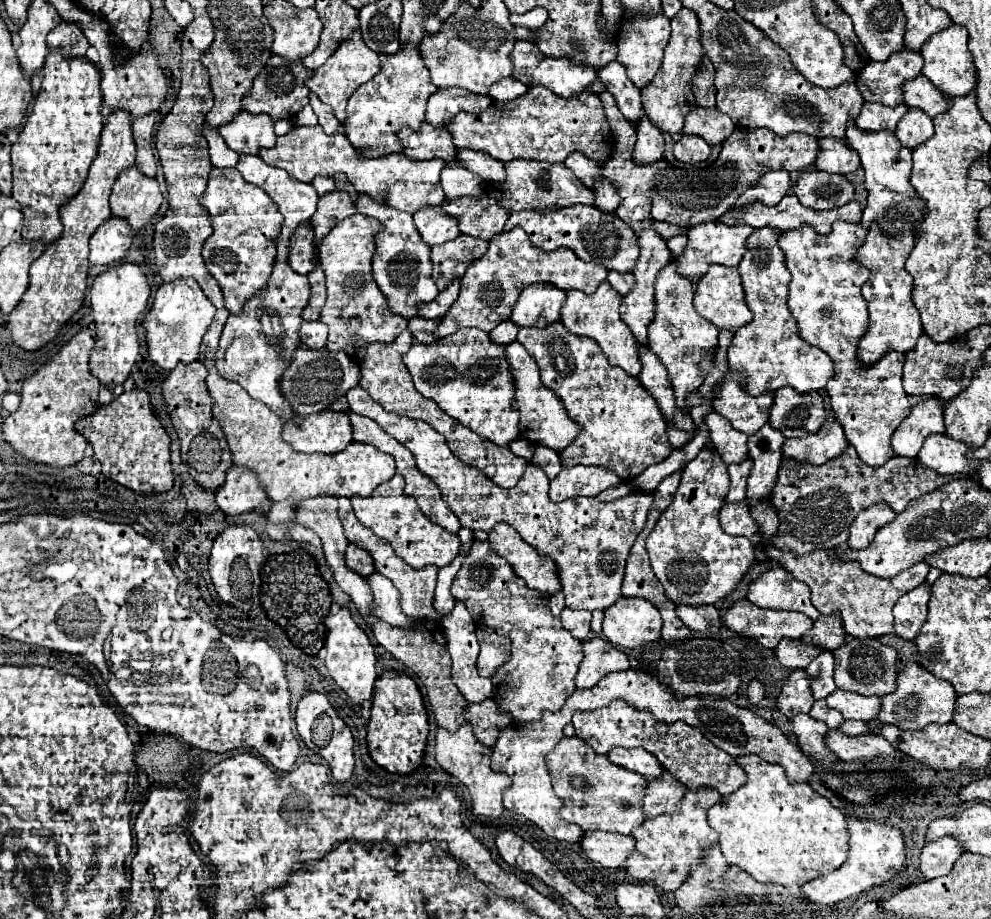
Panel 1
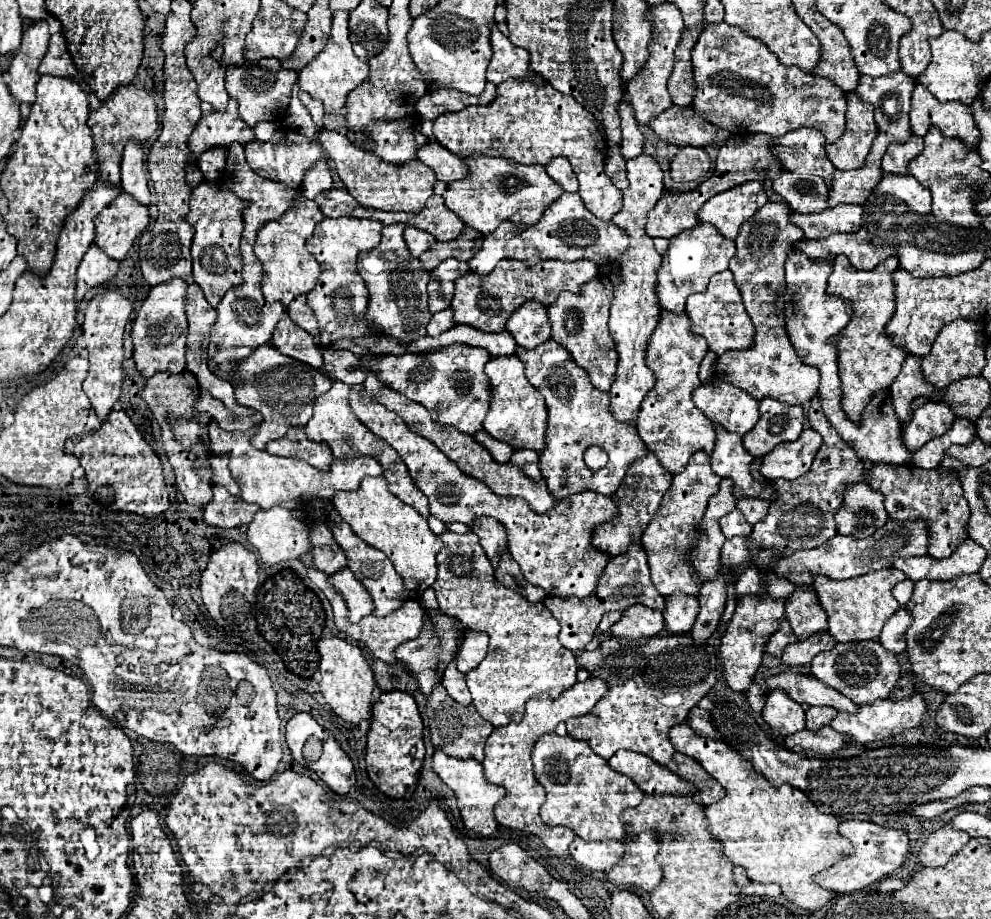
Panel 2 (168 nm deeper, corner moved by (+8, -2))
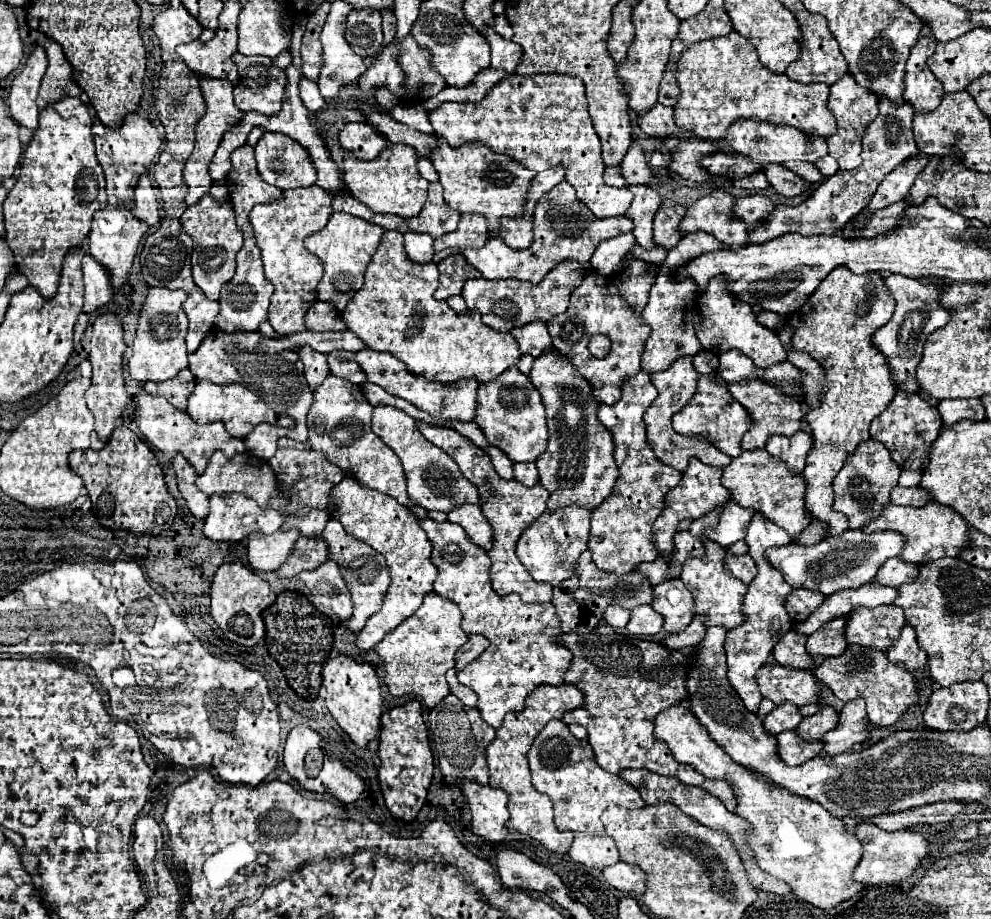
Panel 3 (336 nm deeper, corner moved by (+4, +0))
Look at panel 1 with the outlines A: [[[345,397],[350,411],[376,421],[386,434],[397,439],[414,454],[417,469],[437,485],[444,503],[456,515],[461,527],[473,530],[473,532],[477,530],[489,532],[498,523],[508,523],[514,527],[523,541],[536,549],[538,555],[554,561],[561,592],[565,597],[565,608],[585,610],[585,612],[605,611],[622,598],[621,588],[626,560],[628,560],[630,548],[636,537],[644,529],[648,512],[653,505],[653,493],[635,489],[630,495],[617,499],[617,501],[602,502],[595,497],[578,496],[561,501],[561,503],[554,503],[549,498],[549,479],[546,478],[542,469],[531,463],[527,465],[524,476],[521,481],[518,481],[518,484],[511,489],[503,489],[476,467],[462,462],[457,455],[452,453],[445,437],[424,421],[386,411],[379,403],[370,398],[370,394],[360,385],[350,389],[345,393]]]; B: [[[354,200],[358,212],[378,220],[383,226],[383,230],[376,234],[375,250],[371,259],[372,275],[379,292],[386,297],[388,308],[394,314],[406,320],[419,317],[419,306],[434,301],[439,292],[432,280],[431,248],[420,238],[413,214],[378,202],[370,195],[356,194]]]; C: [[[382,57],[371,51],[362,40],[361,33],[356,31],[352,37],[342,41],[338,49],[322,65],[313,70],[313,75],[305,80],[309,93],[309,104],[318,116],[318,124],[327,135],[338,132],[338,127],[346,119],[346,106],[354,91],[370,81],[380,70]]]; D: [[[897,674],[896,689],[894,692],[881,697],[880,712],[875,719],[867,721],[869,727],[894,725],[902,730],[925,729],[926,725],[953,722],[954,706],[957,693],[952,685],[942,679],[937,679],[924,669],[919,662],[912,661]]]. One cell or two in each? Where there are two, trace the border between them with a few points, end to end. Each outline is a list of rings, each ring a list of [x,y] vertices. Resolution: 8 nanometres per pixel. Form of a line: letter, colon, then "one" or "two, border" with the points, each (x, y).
A: one
B: one
C: two, border (311, 92), (330, 107), (334, 116), (341, 123)
D: one

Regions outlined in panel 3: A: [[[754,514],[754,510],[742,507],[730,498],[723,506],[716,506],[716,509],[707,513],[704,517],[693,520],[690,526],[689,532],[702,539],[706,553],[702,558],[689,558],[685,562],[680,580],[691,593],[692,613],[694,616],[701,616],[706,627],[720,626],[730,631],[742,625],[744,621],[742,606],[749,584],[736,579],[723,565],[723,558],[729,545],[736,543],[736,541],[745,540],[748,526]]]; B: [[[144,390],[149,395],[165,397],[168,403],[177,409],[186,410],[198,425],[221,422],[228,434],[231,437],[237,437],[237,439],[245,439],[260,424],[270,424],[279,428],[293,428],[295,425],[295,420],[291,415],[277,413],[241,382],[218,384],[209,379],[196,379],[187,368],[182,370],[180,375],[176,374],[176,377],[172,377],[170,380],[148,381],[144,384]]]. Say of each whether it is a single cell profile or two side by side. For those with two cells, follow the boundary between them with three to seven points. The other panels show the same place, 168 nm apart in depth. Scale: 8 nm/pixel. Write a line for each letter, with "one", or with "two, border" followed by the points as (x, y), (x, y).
A: two, border (723, 506), (718, 513), (717, 521), (706, 526), (702, 534), (726, 549)
B: two, border (197, 379), (187, 399), (186, 409)

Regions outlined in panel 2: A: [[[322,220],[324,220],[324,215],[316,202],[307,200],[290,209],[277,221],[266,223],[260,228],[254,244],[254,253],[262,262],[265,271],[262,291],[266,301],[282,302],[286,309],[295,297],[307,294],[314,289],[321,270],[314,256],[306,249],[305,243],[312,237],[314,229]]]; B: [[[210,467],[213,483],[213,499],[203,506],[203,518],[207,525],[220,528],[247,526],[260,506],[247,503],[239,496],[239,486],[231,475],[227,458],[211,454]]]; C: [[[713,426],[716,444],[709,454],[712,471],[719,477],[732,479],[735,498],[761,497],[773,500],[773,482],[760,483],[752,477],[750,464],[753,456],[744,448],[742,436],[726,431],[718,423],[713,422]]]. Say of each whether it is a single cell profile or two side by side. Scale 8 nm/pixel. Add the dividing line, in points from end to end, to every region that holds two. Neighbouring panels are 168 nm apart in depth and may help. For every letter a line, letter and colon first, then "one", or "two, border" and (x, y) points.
A: one
B: two, border (213, 484), (221, 484), (232, 494), (238, 496)
C: one

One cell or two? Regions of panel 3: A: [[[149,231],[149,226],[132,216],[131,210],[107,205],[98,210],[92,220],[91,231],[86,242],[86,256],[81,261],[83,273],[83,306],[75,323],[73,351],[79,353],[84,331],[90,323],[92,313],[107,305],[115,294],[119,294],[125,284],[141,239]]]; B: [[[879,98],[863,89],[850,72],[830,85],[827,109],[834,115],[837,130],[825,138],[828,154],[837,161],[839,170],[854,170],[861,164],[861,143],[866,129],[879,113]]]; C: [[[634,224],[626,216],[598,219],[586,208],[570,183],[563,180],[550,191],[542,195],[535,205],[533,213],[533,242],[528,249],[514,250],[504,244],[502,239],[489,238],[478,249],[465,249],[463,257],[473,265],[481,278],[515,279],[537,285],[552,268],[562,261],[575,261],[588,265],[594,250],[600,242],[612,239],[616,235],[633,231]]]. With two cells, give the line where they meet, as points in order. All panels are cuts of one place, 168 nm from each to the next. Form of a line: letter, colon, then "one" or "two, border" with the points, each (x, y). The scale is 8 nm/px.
A: two, border (86, 255), (90, 255), (106, 272), (113, 295)
B: one
C: one

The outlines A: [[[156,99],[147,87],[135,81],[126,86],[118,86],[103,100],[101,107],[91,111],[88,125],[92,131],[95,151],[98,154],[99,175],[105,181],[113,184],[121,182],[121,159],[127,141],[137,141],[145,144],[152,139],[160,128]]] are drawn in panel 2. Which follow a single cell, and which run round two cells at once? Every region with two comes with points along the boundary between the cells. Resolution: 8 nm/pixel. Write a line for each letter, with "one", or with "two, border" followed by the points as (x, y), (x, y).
A: one

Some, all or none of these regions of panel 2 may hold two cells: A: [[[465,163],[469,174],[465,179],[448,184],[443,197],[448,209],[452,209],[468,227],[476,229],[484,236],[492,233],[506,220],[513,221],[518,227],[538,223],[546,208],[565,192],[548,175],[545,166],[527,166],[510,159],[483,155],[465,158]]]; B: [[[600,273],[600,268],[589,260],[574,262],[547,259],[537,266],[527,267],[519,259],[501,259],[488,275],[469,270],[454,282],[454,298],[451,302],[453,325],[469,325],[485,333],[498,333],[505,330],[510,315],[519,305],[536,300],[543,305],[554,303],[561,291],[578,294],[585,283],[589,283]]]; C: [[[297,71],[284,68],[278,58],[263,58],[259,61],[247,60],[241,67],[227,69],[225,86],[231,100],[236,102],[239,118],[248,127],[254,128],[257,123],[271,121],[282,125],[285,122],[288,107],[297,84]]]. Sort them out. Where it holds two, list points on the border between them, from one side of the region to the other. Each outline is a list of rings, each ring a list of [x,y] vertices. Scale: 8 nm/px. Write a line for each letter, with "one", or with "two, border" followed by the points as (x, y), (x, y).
A: one
B: one
C: one

